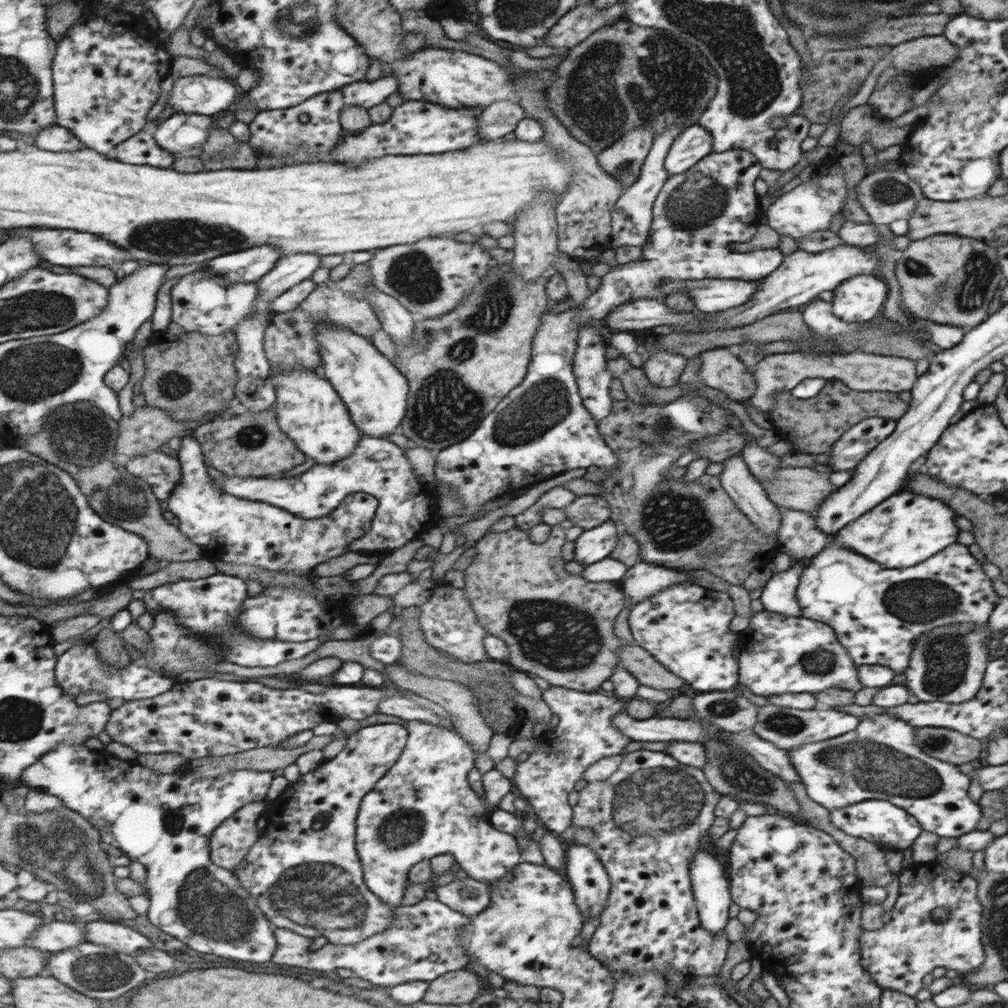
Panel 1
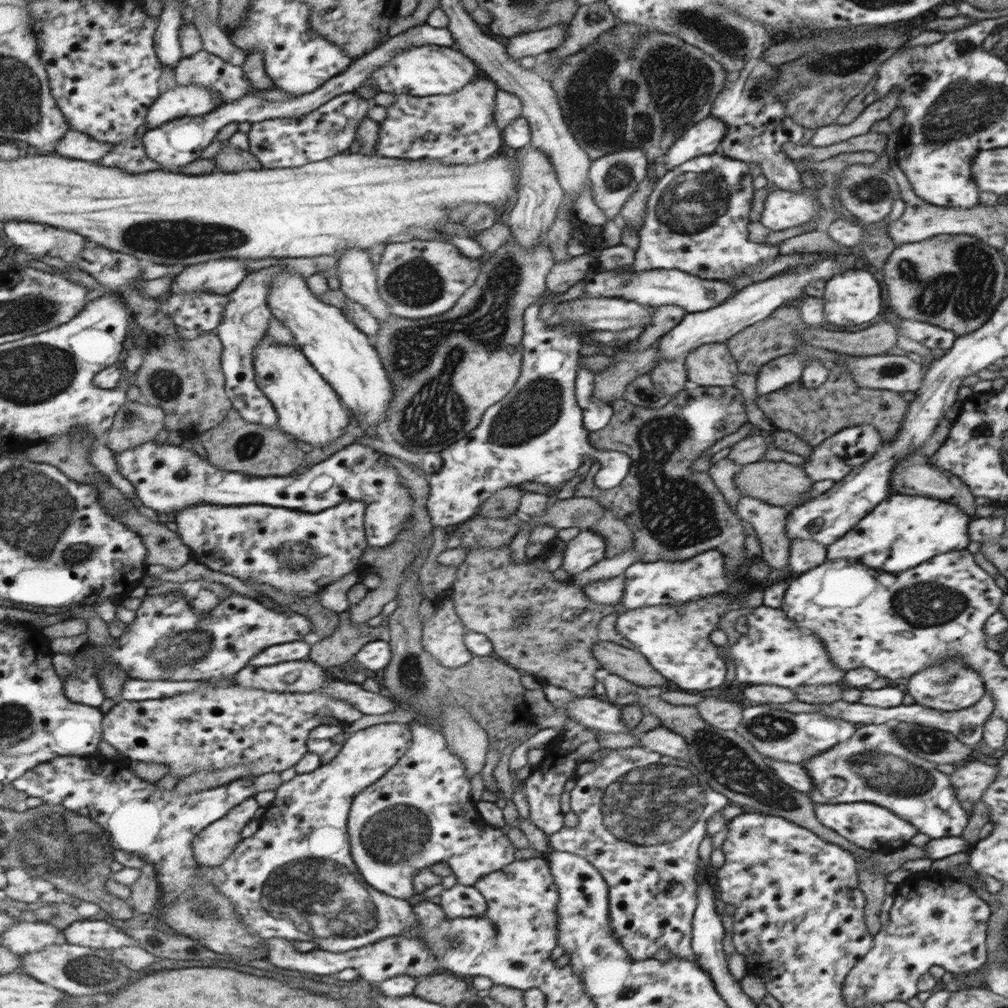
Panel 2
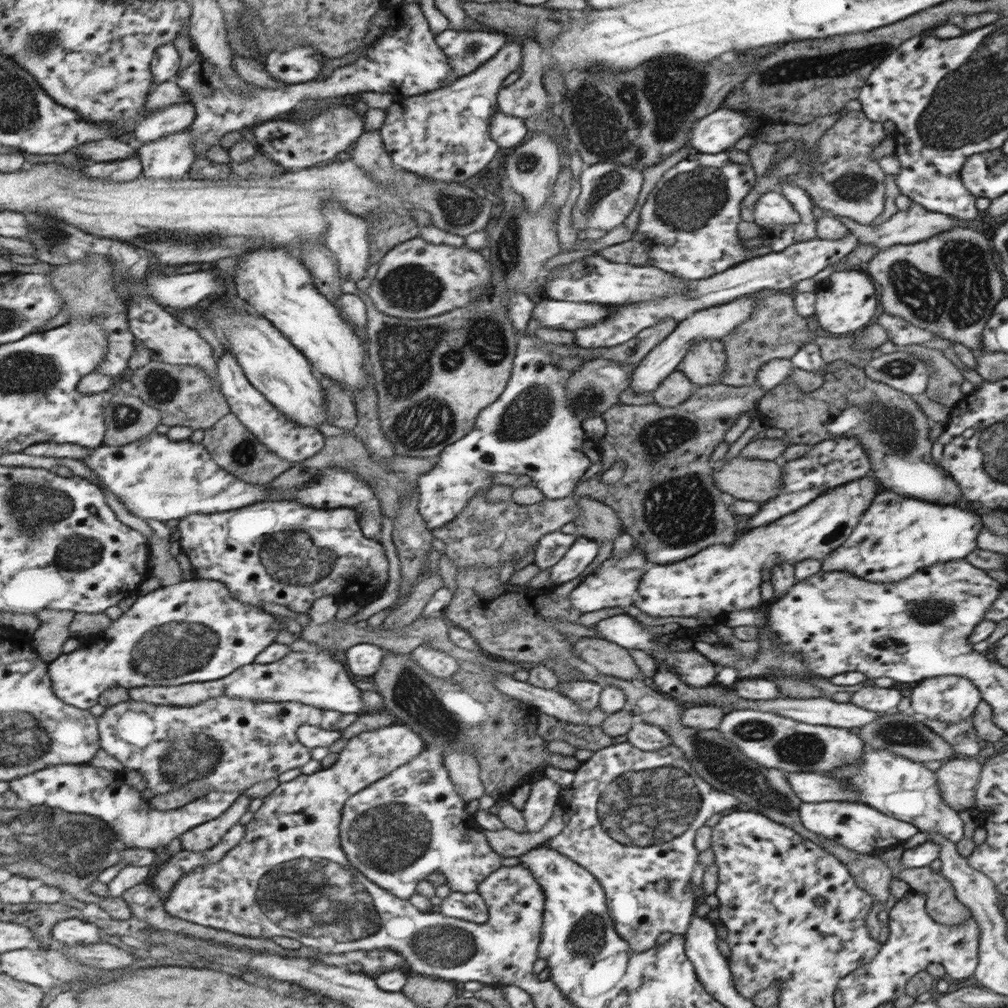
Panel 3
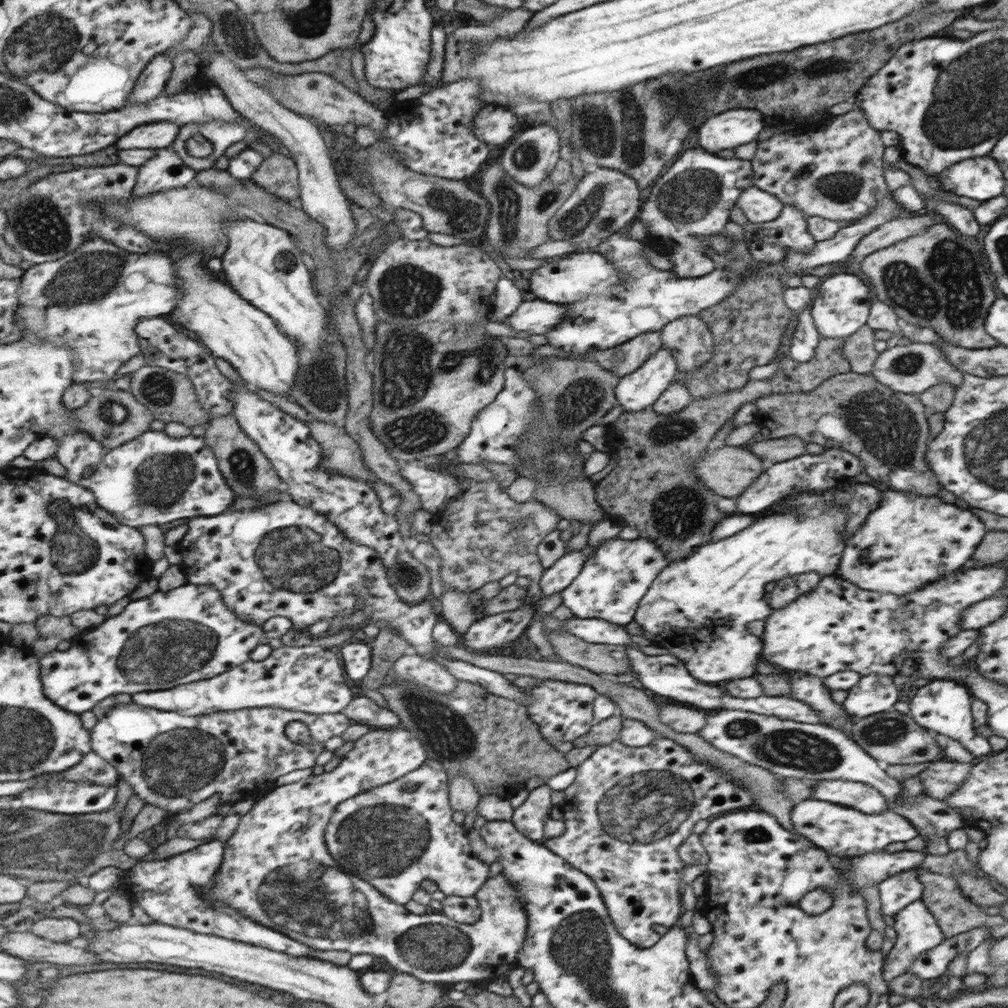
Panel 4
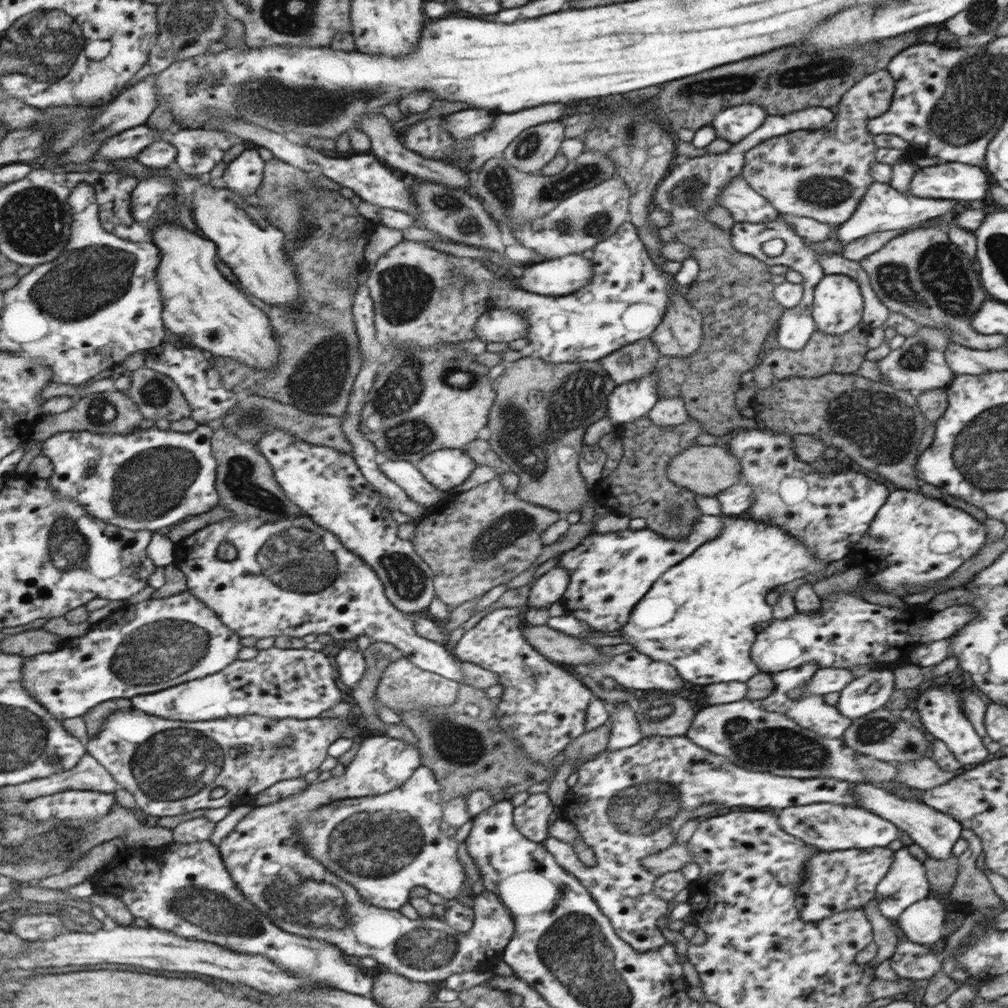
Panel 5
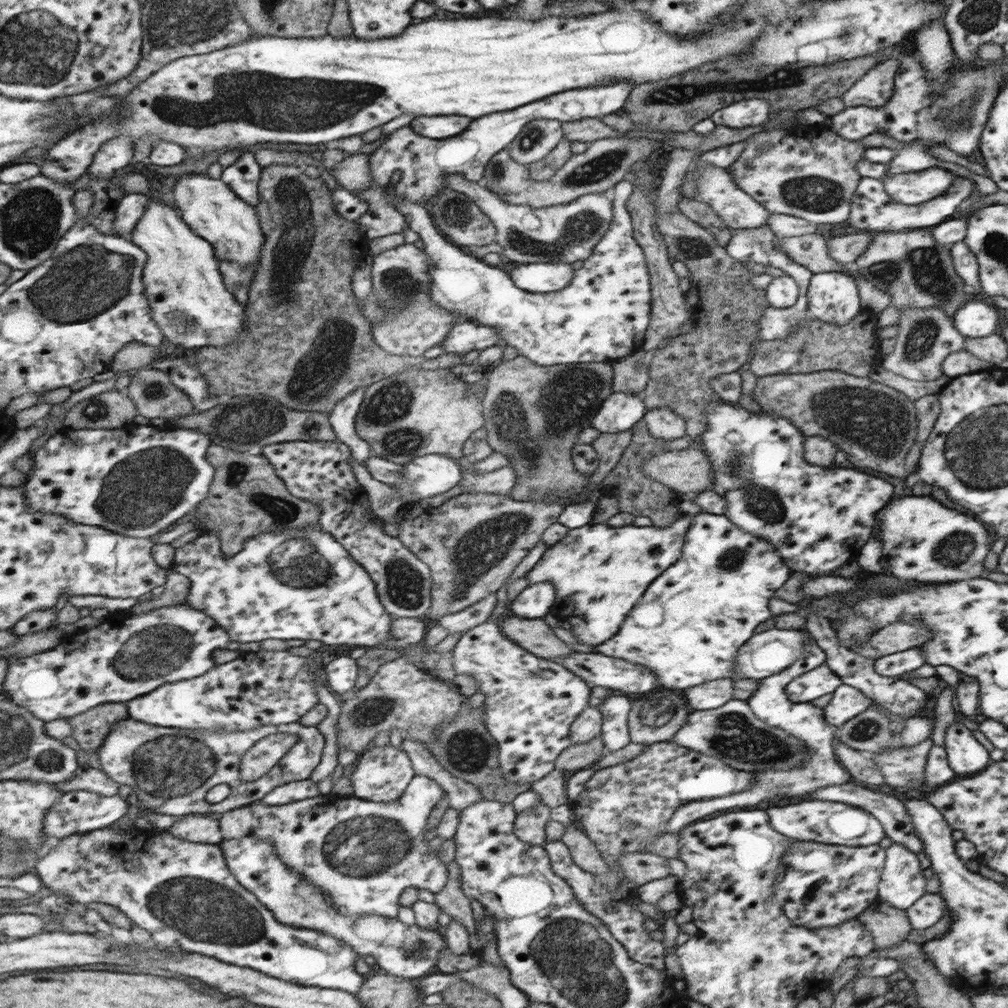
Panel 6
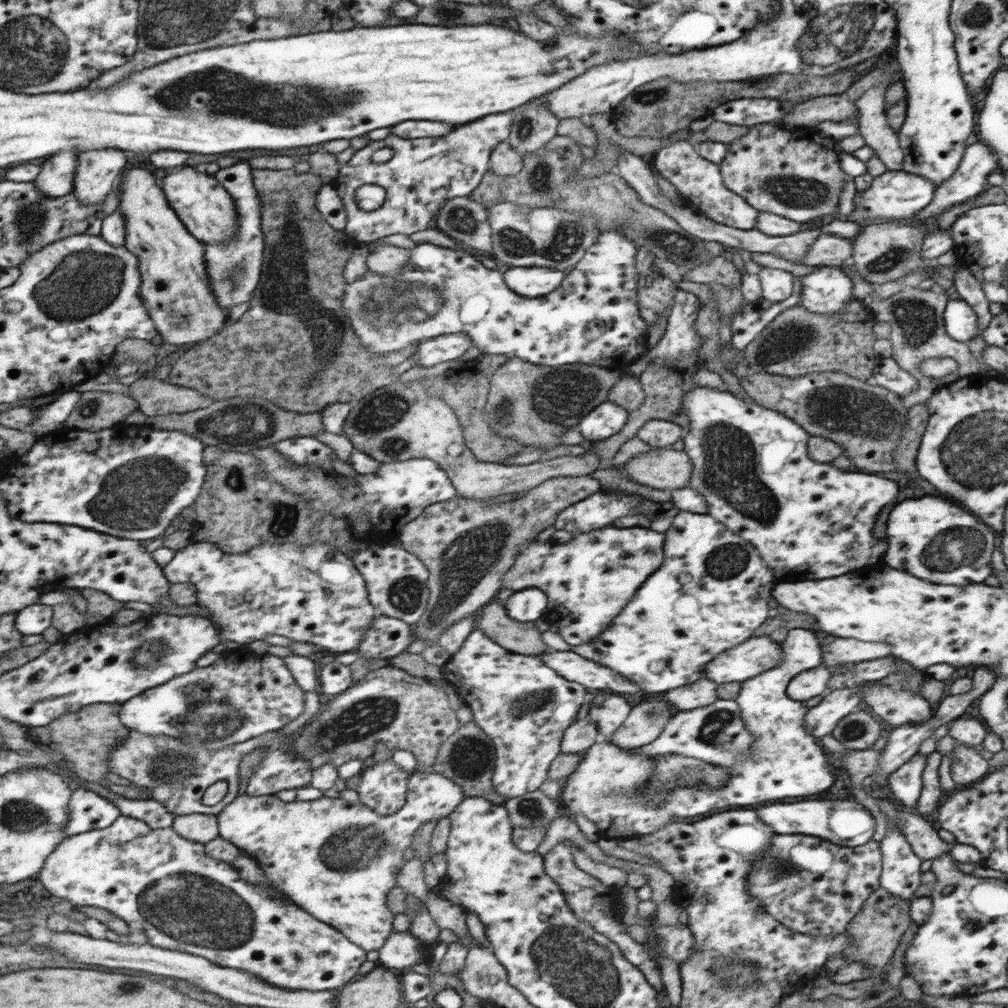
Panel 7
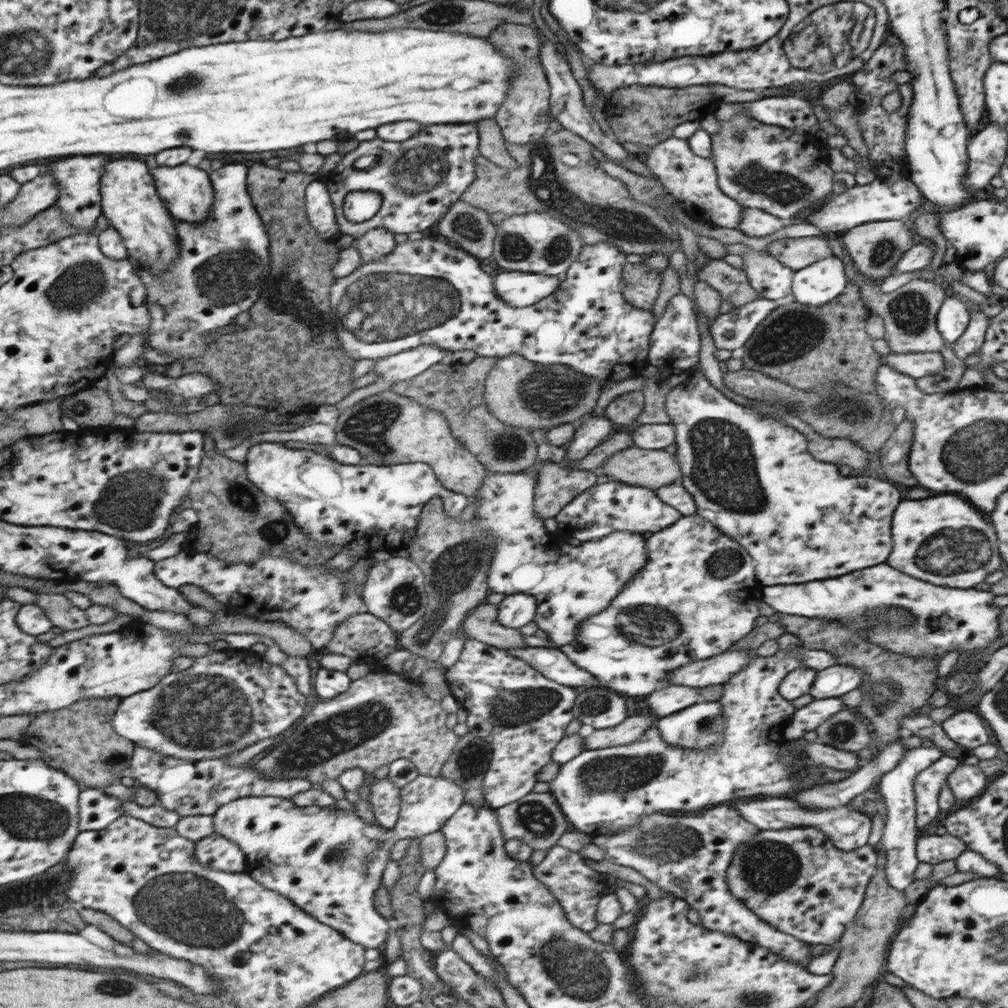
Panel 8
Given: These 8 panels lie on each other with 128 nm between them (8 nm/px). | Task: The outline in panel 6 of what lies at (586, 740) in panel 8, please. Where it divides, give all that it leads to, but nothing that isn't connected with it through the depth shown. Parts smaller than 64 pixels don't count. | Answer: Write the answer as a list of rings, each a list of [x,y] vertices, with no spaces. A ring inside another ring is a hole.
[[[653,692],[653,696],[637,696],[627,720],[631,743],[640,746],[667,741],[684,726],[693,711],[681,692]]]

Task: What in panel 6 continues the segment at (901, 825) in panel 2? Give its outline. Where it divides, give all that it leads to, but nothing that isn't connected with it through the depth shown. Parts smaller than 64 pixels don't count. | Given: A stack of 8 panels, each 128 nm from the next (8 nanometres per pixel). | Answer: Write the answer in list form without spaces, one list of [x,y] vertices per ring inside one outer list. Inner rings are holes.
[[[809,800],[799,804],[789,804],[781,808],[767,808],[771,826],[783,836],[791,840],[817,841],[820,843],[841,846],[869,846],[878,844],[884,837],[881,823],[871,814],[839,802],[821,802],[821,800]]]

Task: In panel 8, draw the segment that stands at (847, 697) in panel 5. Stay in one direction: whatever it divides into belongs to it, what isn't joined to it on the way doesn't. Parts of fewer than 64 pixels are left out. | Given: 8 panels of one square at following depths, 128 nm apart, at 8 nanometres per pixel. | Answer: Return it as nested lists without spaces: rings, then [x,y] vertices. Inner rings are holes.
[[[838,697],[813,699],[807,705],[795,710],[792,714],[791,722],[786,729],[788,739],[800,739],[805,731],[813,730],[826,718],[832,717],[833,714],[845,709]]]

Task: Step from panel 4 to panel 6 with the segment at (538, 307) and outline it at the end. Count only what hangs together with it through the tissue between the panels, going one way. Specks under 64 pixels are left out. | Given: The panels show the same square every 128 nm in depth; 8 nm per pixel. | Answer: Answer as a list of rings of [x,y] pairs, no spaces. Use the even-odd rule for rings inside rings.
[[[465,321],[449,330],[444,341],[438,346],[443,348],[444,352],[453,352],[453,354],[467,354],[471,350],[483,350],[488,346],[493,346],[498,342],[498,334],[495,329],[485,325],[479,325],[475,321]]]

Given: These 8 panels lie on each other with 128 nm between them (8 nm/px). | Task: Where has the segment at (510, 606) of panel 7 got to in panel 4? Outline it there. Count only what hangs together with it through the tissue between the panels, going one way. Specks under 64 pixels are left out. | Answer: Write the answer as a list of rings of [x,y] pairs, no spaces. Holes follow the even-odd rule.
[[[584,550],[565,553],[552,566],[544,570],[538,581],[542,597],[561,593],[566,587],[569,587],[569,584],[584,567],[585,554],[587,553]]]

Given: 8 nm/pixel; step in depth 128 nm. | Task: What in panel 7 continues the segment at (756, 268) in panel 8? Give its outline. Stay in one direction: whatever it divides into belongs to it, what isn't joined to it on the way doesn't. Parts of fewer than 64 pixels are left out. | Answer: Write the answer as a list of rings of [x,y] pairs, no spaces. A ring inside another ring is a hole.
[[[763,267],[757,276],[761,298],[766,302],[781,302],[792,293],[794,276],[785,270]]]

